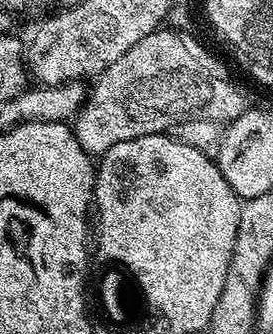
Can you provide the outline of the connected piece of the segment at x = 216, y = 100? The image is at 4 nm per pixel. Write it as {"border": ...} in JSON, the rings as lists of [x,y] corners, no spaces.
{"border":[[[160,29],[149,33],[149,37],[144,37],[143,40],[137,41],[137,45],[133,45],[133,49],[129,49],[129,53],[125,53],[125,57],[121,57],[118,61],[113,61],[113,65],[109,65],[103,72],[94,80],[95,88],[90,88],[87,101],[83,108],[79,110],[79,114],[73,120],[73,130],[77,141],[87,151],[87,154],[92,157],[101,157],[109,149],[113,149],[113,145],[117,145],[117,141],[129,141],[133,137],[145,137],[146,135],[161,135],[170,132],[173,125],[177,125],[186,119],[196,119],[197,121],[217,121],[224,125],[231,122],[231,120],[241,117],[241,113],[248,110],[249,102],[243,96],[241,88],[235,84],[235,79],[231,76],[231,71],[206,47],[203,43],[198,43],[194,39],[195,35],[185,32],[176,31],[172,29]]]}

